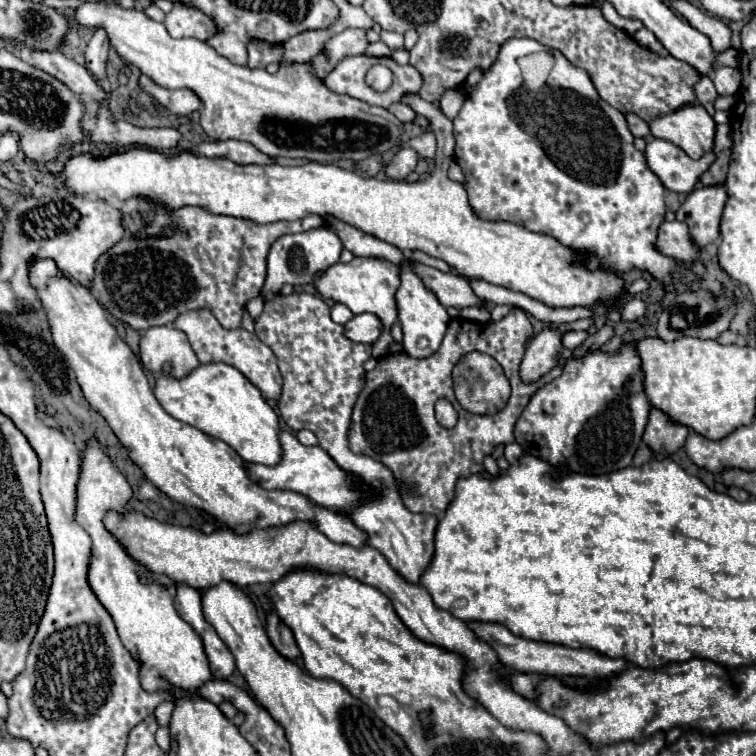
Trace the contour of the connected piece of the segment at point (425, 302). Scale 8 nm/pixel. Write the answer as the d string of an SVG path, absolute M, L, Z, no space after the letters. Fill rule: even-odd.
M410 260L402 262L400 278L402 278L402 284L396 292L396 300L398 300L398 318L400 318L400 324L402 324L402 330L404 330L402 346L404 346L404 352L410 354L412 358L426 358L426 356L430 356L432 352L436 352L440 348L444 332L446 332L448 322L450 322L450 316L448 316L446 308L438 302L436 294L432 290L428 290L424 286L422 278L412 270ZM420 338L428 340L426 348L418 348Z

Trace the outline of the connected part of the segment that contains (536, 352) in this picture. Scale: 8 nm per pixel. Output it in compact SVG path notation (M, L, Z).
M544 328L530 340L524 360L520 364L522 380L538 380L542 374L550 372L558 364L558 354L562 350L562 334L564 332L556 328Z

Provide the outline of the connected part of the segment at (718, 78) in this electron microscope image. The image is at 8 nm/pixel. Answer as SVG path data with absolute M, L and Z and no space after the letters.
M718 68L712 72L712 82L718 94L736 94L740 90L740 70L738 68Z

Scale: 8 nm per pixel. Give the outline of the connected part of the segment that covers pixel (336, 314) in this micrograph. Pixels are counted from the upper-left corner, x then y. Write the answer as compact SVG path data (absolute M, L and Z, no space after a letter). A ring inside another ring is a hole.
M335 303L331 308L331 318L338 324L346 324L354 314L348 310L347 306L340 303Z

